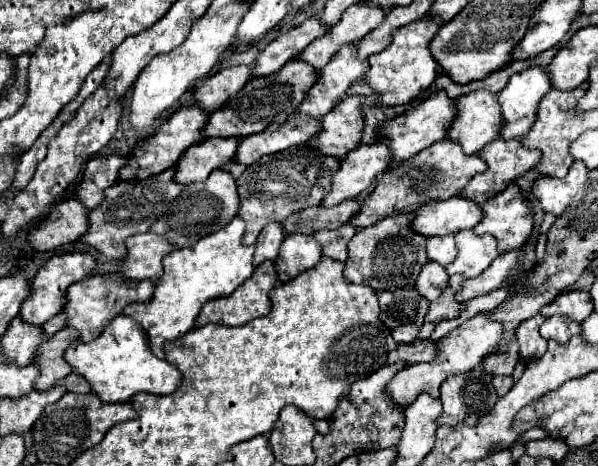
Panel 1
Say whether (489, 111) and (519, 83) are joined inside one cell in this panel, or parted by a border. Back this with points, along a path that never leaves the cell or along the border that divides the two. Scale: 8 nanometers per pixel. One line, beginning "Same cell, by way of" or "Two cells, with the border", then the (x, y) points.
Two cells, with the border (497, 94), (502, 115), (502, 125), (499, 133), (500, 136)

